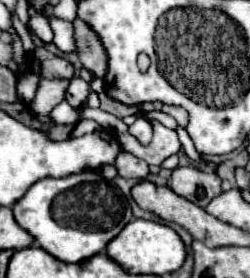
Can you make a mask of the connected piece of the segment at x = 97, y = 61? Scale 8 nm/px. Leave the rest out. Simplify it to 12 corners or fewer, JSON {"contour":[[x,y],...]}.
{"contour":[[82,19],[76,35],[86,35],[78,47],[82,65],[96,77],[108,73],[102,41]]}

